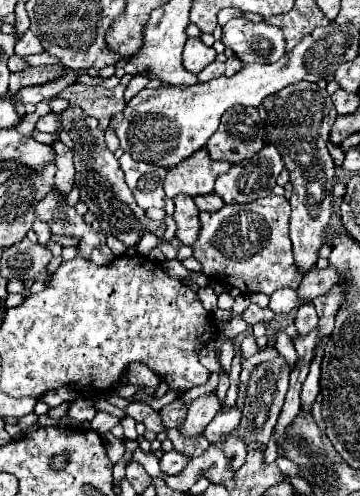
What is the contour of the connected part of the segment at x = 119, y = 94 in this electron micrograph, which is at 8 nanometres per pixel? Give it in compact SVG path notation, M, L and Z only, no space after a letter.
M74 83L66 87L58 97L70 101L72 105L78 105L88 117L98 119L100 129L106 129L110 123L110 117L126 107L124 89L126 85L104 89L104 87L86 87L86 85Z

